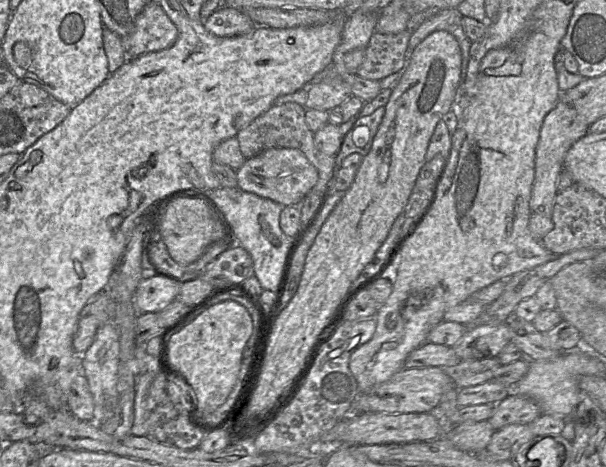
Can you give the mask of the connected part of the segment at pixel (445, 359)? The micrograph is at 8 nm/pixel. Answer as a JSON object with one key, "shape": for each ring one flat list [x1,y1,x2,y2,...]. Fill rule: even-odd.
{"shape":[[425,343,408,355,403,369,421,369,427,367,452,368,461,362,454,348]]}

